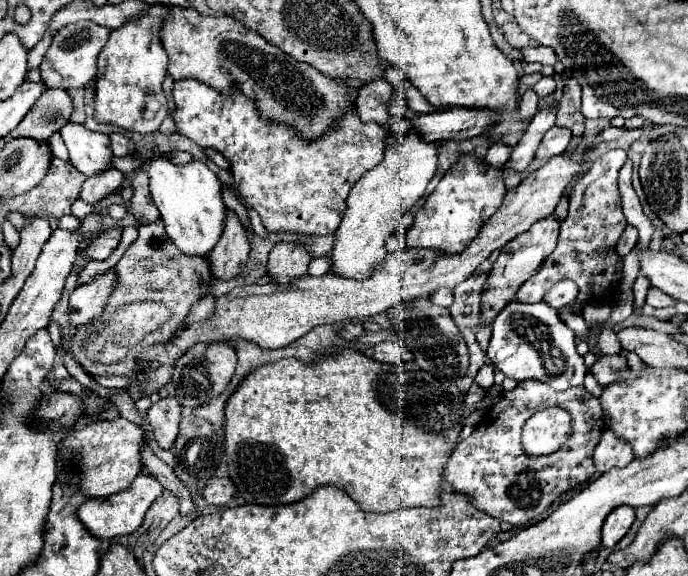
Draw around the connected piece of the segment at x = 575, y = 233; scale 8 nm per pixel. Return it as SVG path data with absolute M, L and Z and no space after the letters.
M623 149L607 151L573 183L569 193L569 215L561 221L557 249L543 261L537 273L519 287L517 301L537 303L551 285L563 279L571 279L579 285L579 303L605 303L615 299L617 285L621 281L621 259L615 253L615 245L627 225L617 191L617 173L625 161L627 153Z

